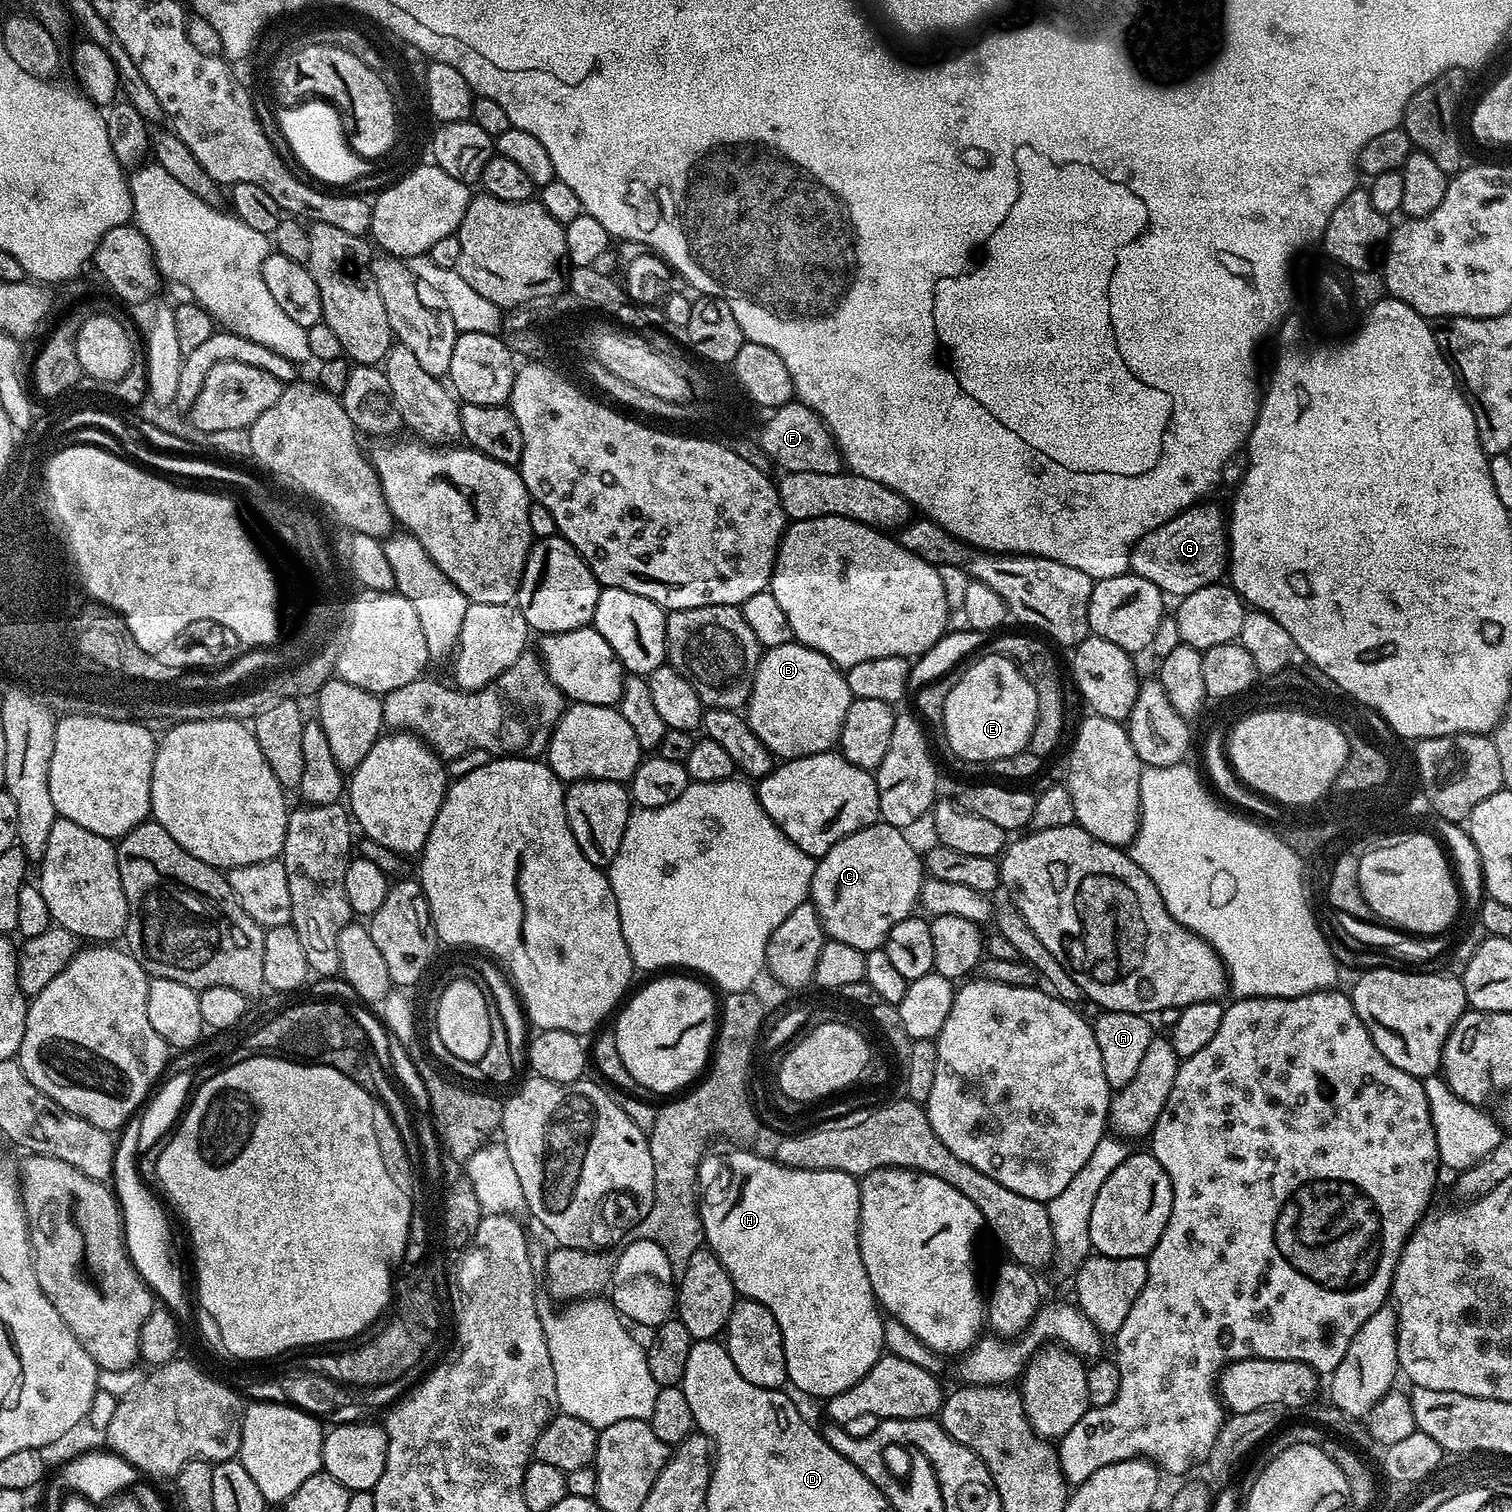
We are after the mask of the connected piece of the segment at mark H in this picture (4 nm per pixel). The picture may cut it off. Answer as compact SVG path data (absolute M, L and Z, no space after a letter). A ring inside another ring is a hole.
M732 1150L736 1152L716 1152L705 1155L698 1169L698 1211L704 1227L704 1239L707 1247L722 1262L730 1274L733 1286L743 1299L762 1302L778 1322L782 1330L782 1342L786 1354L786 1374L788 1384L808 1396L837 1396L842 1390L850 1390L885 1355L883 1328L885 1317L876 1303L876 1295L870 1286L866 1266L860 1253L860 1186L857 1177L838 1170L798 1170L778 1163L755 1150Z

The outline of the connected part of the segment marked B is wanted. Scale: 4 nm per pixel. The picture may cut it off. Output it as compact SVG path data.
M791 643L774 646L761 655L756 672L752 675L752 693L748 695L746 719L754 732L781 761L806 758L810 754L831 752L837 747L842 722L846 722L846 710L853 702L852 691L846 682L844 672L831 664L818 650L810 650L805 644Z

